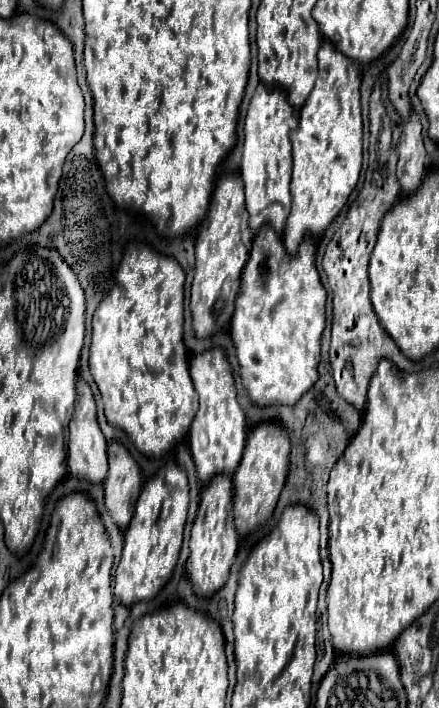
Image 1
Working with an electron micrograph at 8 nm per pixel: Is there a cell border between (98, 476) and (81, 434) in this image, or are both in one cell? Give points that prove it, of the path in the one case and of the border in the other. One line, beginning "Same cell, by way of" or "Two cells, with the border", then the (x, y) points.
Same cell, by way of (91, 455)

